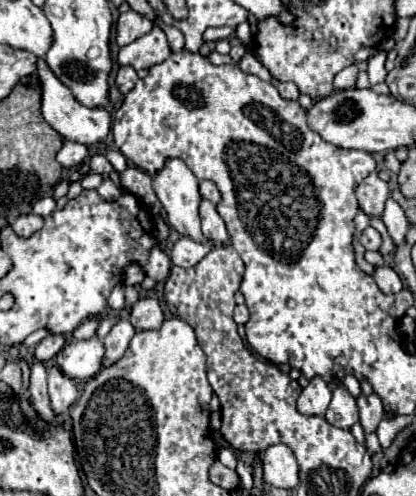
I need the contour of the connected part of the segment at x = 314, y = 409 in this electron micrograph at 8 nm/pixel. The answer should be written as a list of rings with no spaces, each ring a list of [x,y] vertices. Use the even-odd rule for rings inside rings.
[[[316,376],[310,380],[310,384],[302,390],[300,398],[298,398],[298,412],[306,414],[306,416],[322,416],[330,404],[330,388],[328,384]]]

